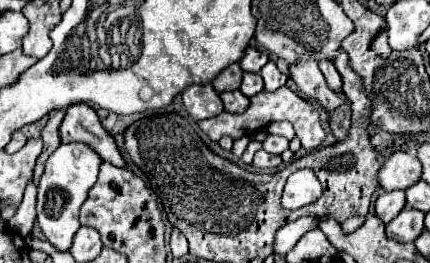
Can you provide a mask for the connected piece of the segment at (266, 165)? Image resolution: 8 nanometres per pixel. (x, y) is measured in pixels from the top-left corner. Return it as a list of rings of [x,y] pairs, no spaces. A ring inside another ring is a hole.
[[[259,149],[255,153],[255,159],[253,159],[253,167],[259,167],[259,169],[271,169],[271,167],[277,167],[279,163],[281,163],[279,155],[269,155],[263,149]]]

